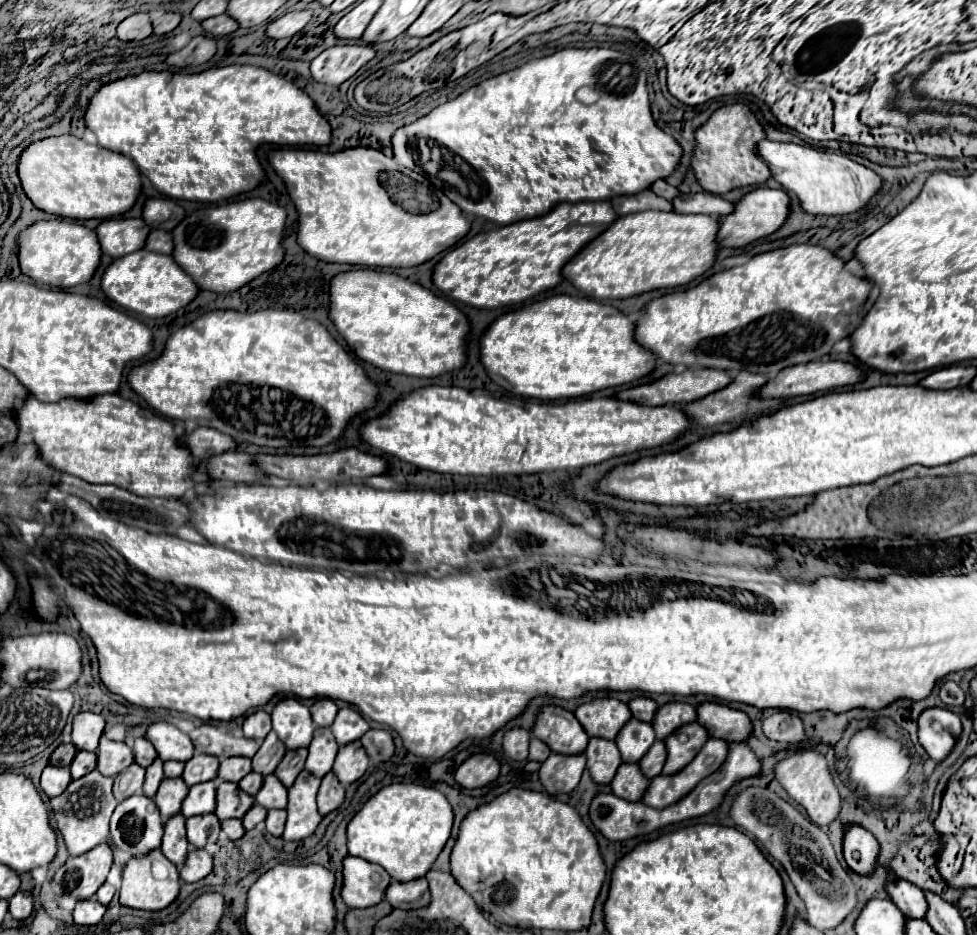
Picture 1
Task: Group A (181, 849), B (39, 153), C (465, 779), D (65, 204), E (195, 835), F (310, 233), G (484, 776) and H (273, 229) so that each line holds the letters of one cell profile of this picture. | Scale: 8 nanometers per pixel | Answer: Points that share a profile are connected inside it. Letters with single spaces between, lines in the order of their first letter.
A
B D
C G
E
F
H

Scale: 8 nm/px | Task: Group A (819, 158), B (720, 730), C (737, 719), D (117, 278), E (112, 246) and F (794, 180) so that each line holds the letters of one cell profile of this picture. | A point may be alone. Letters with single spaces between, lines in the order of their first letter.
A F
B C
D
E

